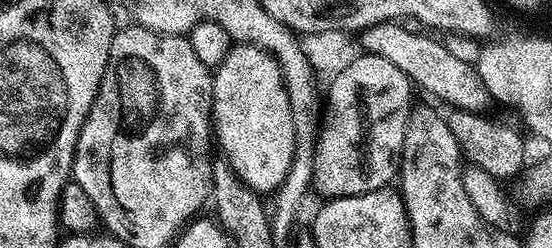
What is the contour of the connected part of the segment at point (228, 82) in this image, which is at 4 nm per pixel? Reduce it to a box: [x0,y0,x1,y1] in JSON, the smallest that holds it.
[212,42,294,194]

